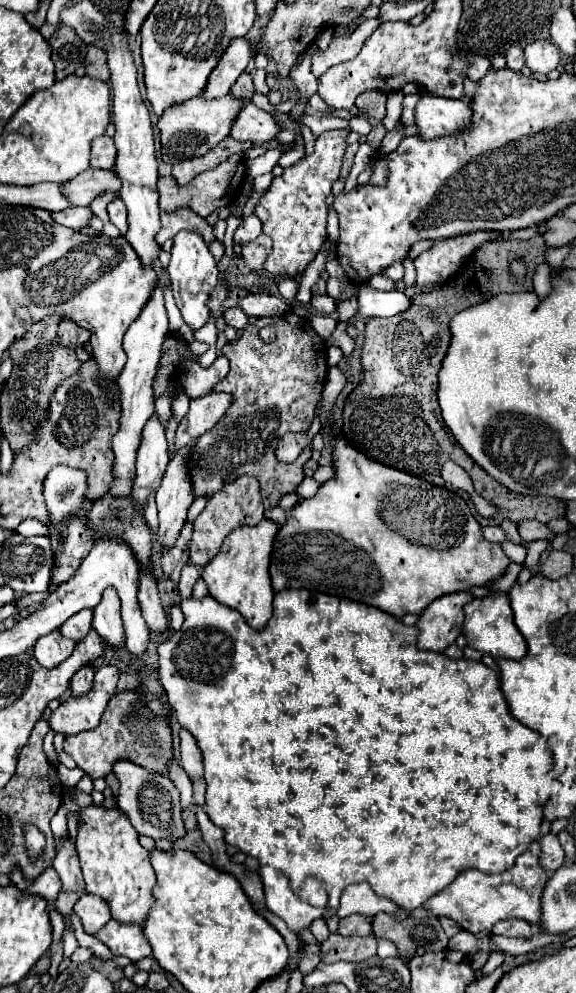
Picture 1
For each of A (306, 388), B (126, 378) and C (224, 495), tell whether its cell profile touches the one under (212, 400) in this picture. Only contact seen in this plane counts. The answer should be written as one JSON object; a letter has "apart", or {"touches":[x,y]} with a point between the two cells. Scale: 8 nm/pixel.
{"A":{"touches":[220,418]},"B":"apart","C":"apart"}

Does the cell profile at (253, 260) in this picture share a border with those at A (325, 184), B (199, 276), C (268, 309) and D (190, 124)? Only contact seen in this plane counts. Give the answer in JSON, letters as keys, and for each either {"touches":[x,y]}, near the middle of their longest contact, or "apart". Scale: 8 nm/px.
{"A":{"touches":[271,247]},"B":"apart","C":"apart","D":"apart"}

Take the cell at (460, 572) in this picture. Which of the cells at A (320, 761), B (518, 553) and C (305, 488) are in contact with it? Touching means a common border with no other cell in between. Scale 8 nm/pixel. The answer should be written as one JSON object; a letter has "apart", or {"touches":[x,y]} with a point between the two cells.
{"A":{"touches":[342,597]},"B":{"touches":[504,553]},"C":{"touches":[312,496]}}

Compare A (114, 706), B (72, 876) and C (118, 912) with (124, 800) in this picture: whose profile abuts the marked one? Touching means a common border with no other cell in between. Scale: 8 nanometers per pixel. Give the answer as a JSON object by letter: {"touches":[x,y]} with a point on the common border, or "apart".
{"A":{"touches":[137,765]},"B":"apart","C":{"touches":[129,820]}}

